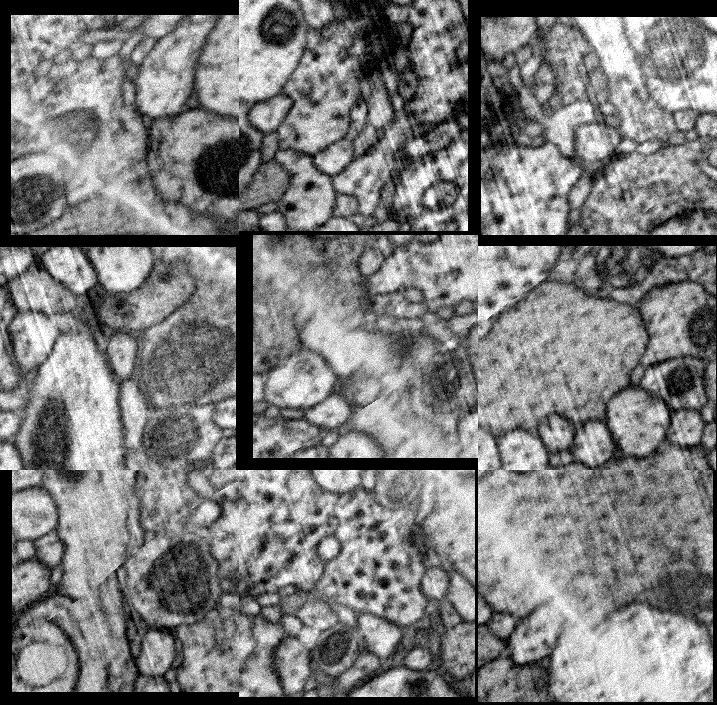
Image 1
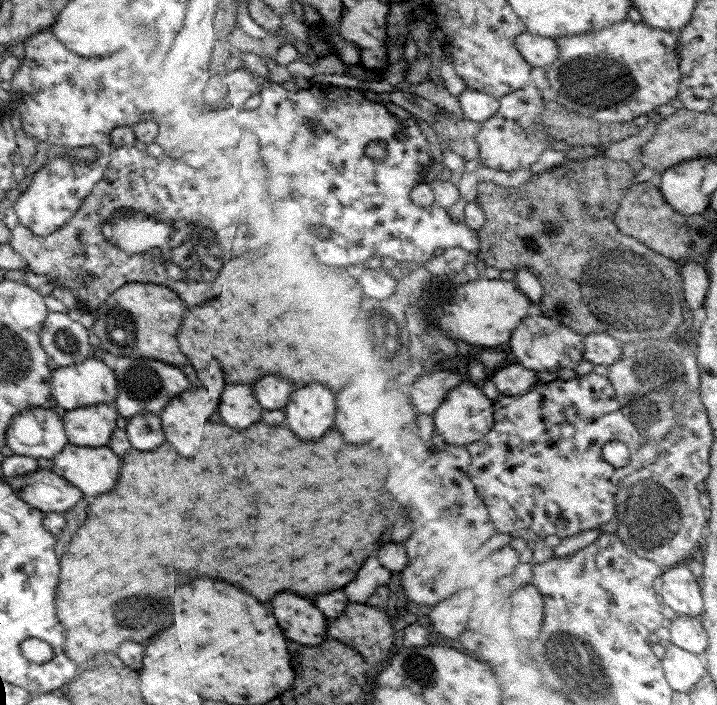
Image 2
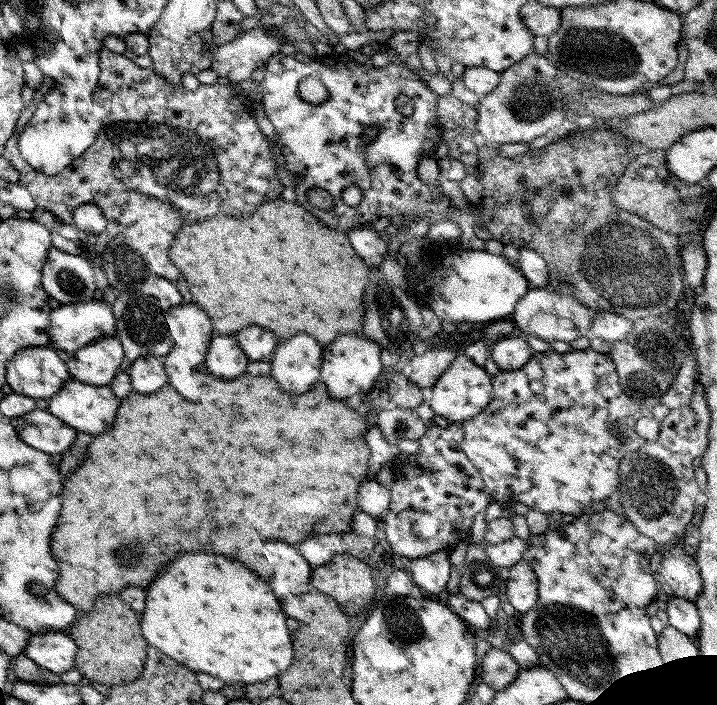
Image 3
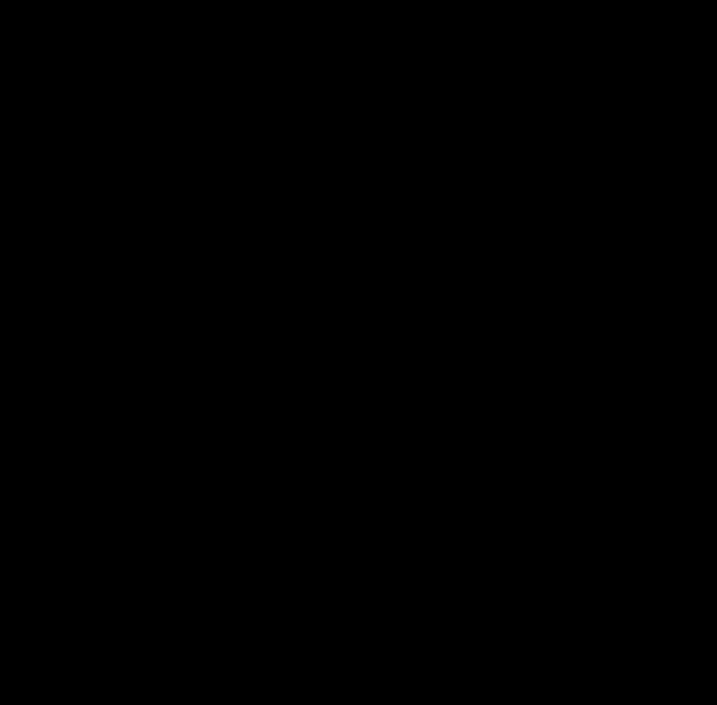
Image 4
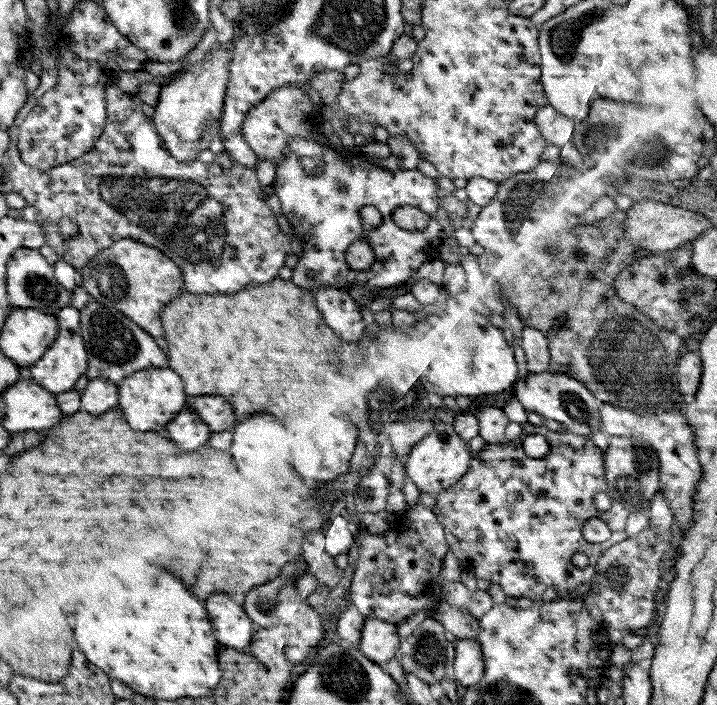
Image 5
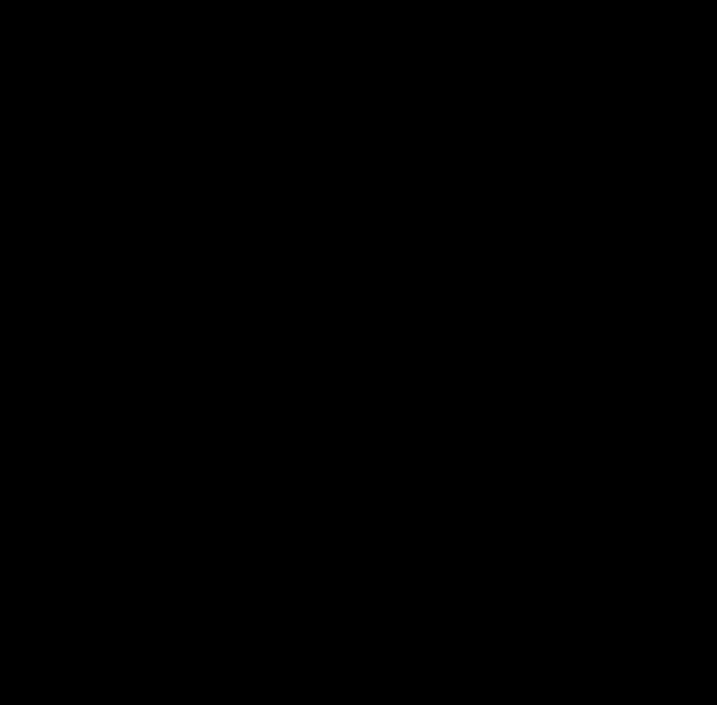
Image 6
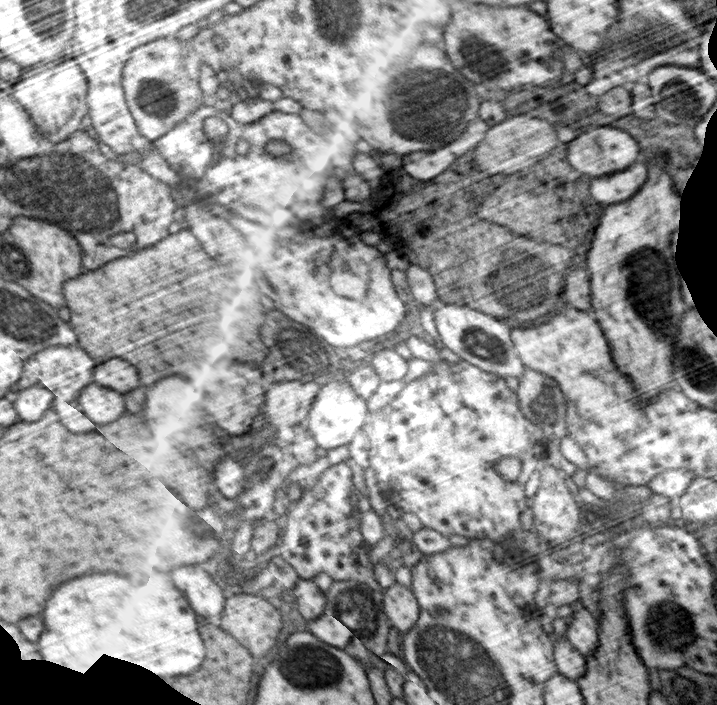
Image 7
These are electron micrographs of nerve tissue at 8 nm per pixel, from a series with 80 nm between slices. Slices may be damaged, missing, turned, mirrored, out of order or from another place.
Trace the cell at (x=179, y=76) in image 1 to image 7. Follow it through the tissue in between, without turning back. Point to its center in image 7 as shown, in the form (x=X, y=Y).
(x=582, y=11)

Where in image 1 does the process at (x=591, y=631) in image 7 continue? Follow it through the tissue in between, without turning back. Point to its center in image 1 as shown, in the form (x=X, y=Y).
(x=155, y=655)

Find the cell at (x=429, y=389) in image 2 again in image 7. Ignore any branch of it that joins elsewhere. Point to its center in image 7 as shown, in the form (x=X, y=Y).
(x=287, y=404)

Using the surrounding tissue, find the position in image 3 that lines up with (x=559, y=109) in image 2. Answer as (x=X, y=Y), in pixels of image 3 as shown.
(x=564, y=83)

